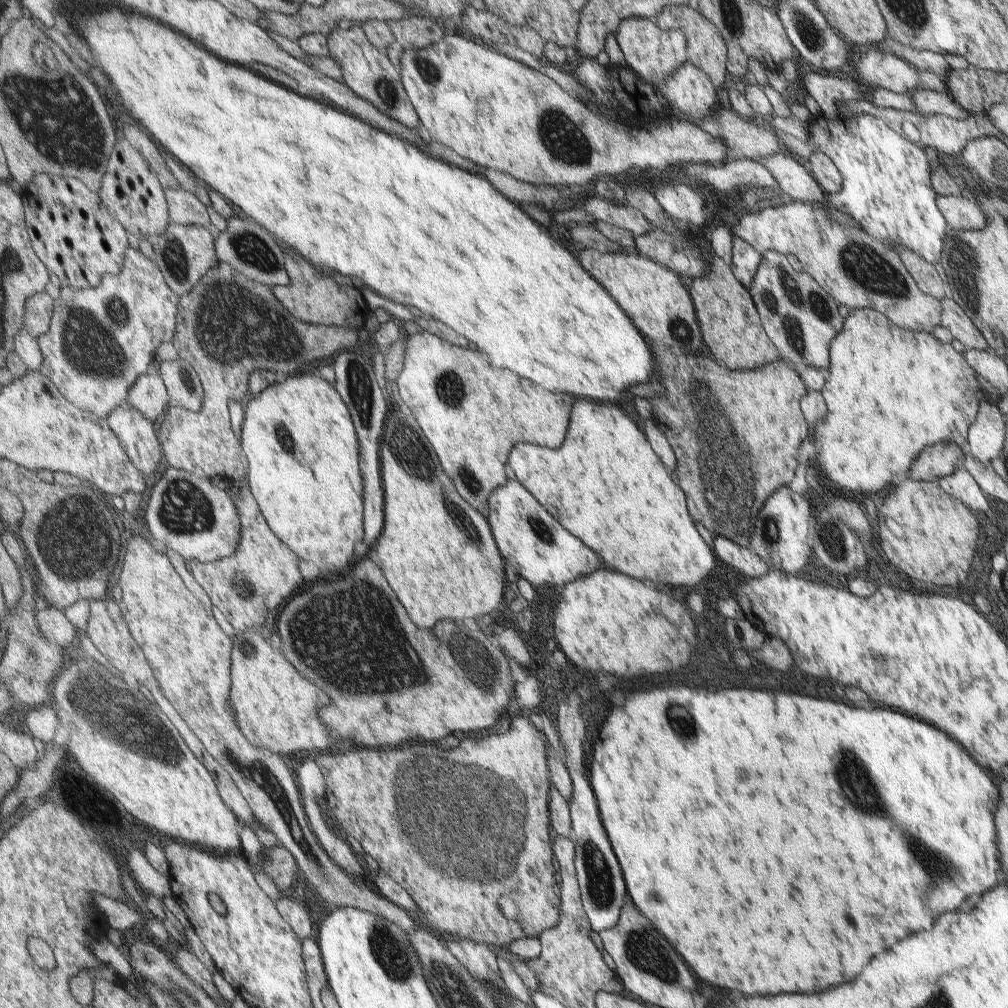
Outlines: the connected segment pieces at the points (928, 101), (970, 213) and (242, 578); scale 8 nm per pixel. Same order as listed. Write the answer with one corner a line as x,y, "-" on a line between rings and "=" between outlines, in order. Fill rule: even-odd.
917,89
911,92
914,106
913,114
922,117
945,115
954,119
967,118
969,114
948,92
931,89
=
965,193
961,196
937,196
937,208
953,230
977,230
984,225
984,214
978,204
=
250,488
239,489
233,496
233,502
241,522
237,552
210,563
191,560
188,562
190,574
237,630
257,630
257,626
265,624
267,612
273,612
301,590
305,580
299,572
299,556
271,530
253,491

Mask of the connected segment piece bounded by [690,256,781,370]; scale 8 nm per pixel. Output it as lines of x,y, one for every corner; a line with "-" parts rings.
714,256
711,267
691,282
691,300
702,326
705,344
715,362
729,370
753,370
781,359
768,339
748,290
733,276
730,266

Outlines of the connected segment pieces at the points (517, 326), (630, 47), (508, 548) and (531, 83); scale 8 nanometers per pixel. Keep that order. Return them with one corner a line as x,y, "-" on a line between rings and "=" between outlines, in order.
113,5
109,10
99,10
93,14
77,14
77,26
81,36
87,40
91,52
97,60
103,62
103,70
109,76
109,80
115,84
119,98
123,106
135,114
134,118
140,122
141,129
149,132
152,140
157,140
167,154
175,158
185,169
193,172
201,184
207,184
225,197
225,200
238,206
249,219
255,219
262,224
271,234
277,236
283,246
295,248
313,266
319,268
331,268
335,272
361,278
371,288
375,286
375,292
405,304
415,306
423,314
429,314
433,318
443,320
453,330
463,334
471,344
487,352
495,364
507,366
515,370
519,376
525,376
547,390
555,392
567,392
575,398
605,398
615,402
621,391
629,386
641,383
647,378
651,360
645,344
641,342
641,335
631,322
625,311
607,294
607,291
586,271
583,266
575,262
569,250
565,250
557,240
553,240
549,234
539,230
539,224
529,218
519,206
509,202
501,192
493,190
493,184
477,174
471,174
467,170
461,170
453,164
439,162
437,158
427,156
413,144
385,134
367,122
353,118
333,106
327,106
323,102
317,102
313,98
305,98
301,94
295,94
293,90
279,86
277,82
271,82
247,68
239,68
237,64
229,64
221,60
219,56
211,54
207,48
193,42
191,37
179,32
156,18
147,15
129,14
125,16
125,10
=
629,17
622,20
615,38
631,72
655,85
661,84
671,73
685,64
685,37
679,29
663,30
655,20
=
515,473
511,474
507,484
495,489
490,496
488,520
507,564
514,566
521,578
527,579
535,588
551,584
562,589
577,577
590,575
600,568
598,555
575,538
515,477
=
459,33
447,35
441,42
424,49
400,50
400,57
407,94
435,140
449,148
459,148
459,154
465,154
475,164
507,172
529,184
583,186
599,174
616,174
623,178
623,172
631,172
633,168
637,168
637,172
659,175
687,165
725,165
727,160
731,160
725,143
719,137
707,134
685,119
667,118
661,121
654,118
641,127
611,121
583,106
547,73
535,70
487,44
477,44

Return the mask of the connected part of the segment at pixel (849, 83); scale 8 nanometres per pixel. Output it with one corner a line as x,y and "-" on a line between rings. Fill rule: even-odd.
806,69
804,75
799,77
800,85
804,91
813,98
821,116
829,120
838,117
834,102
836,100
870,100
871,89
863,88
854,80
840,79
838,77
821,76

